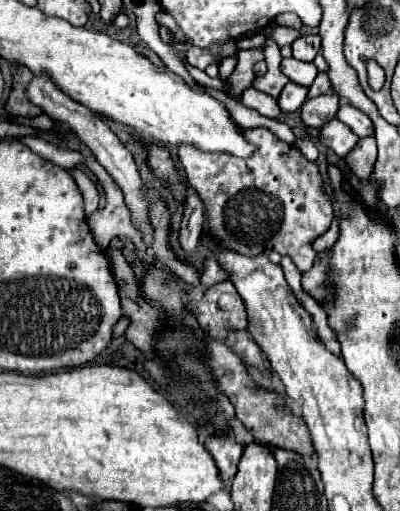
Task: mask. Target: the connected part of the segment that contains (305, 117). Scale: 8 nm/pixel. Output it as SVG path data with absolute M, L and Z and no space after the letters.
M326 93L316 99L306 99L306 103L300 109L300 119L308 127L320 127L336 117L338 111L338 95Z

